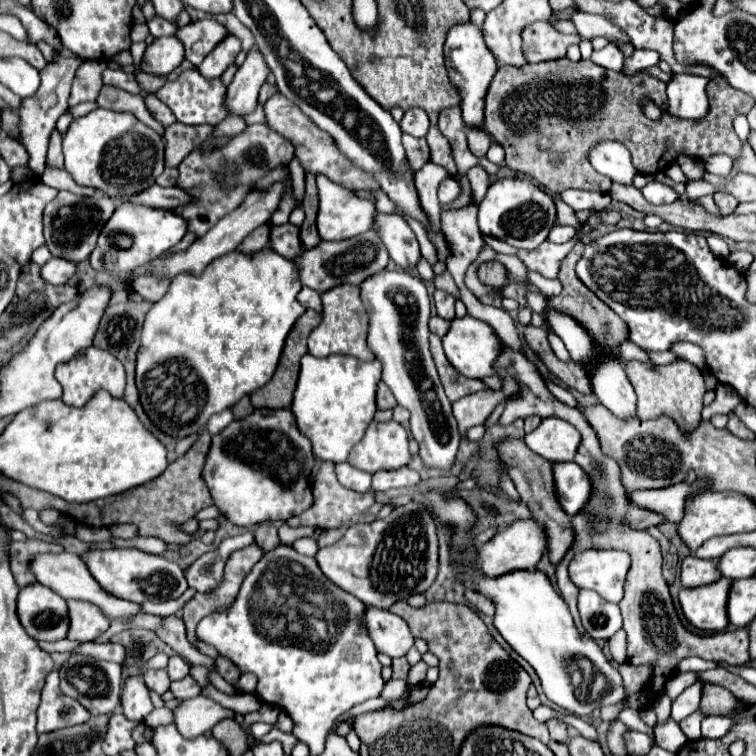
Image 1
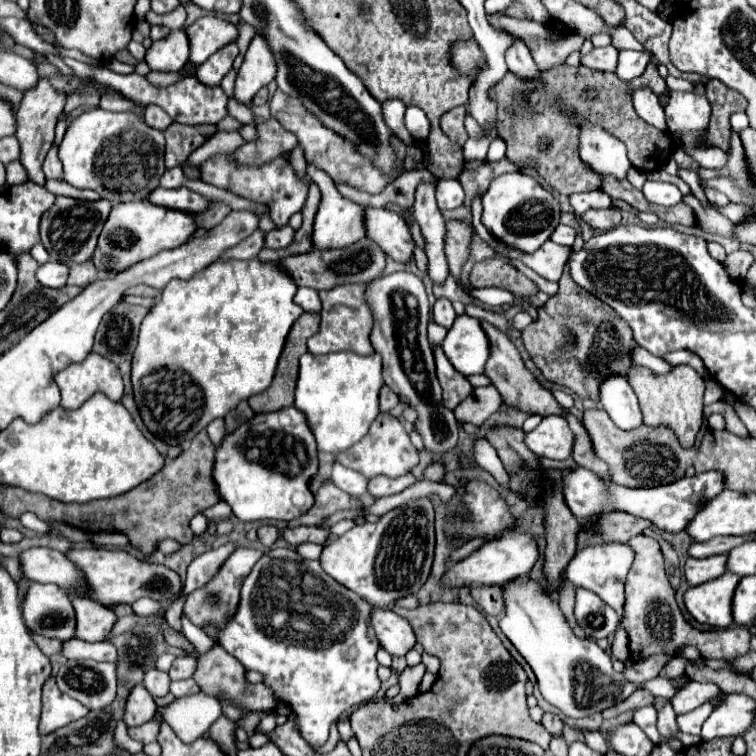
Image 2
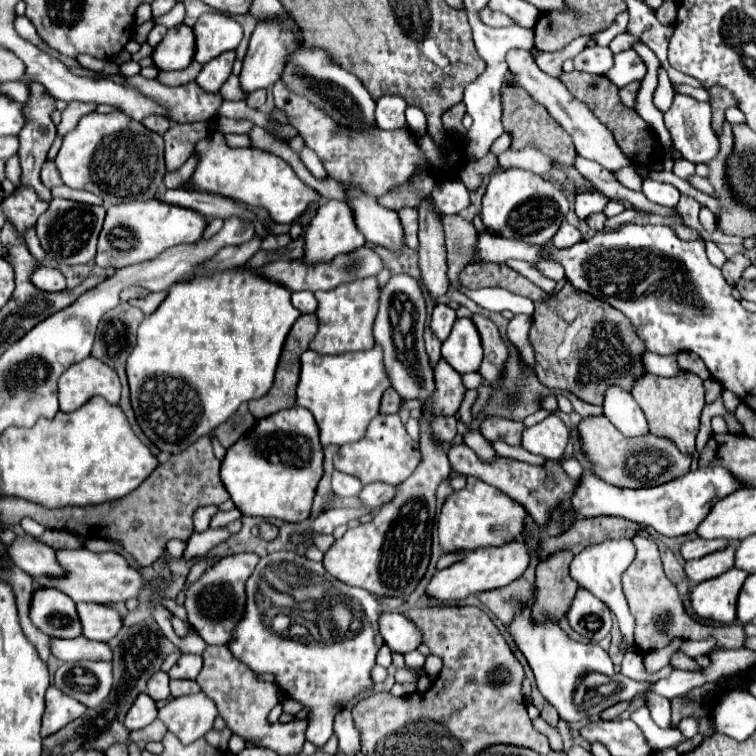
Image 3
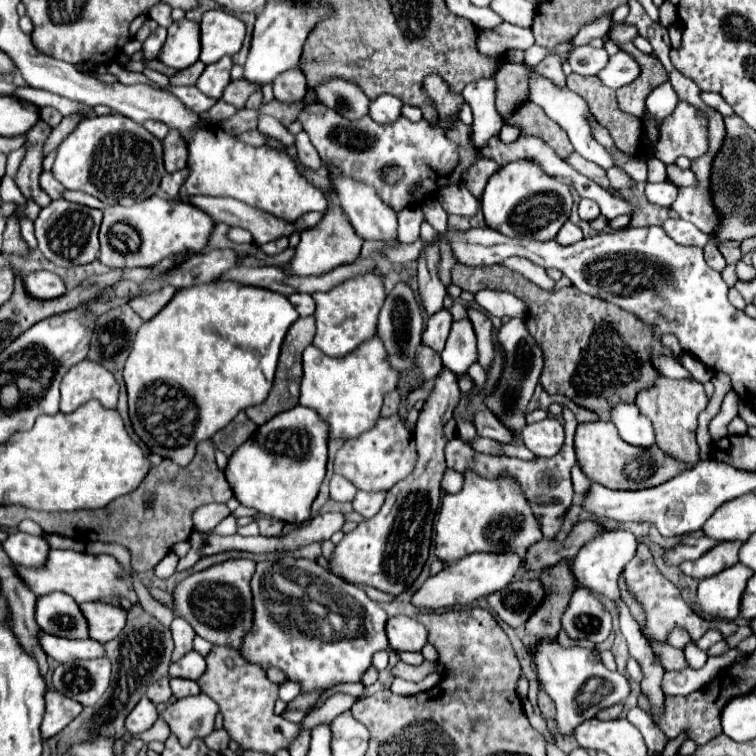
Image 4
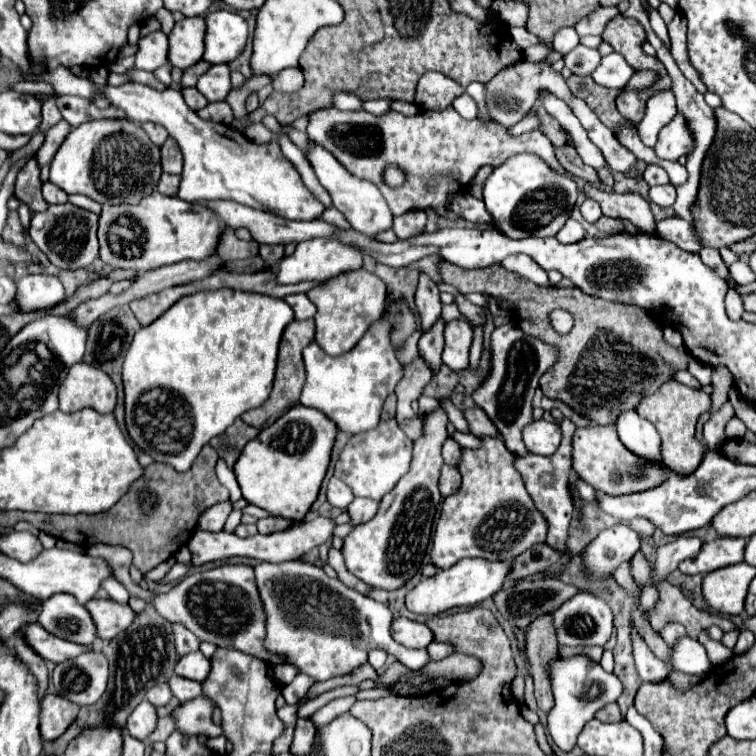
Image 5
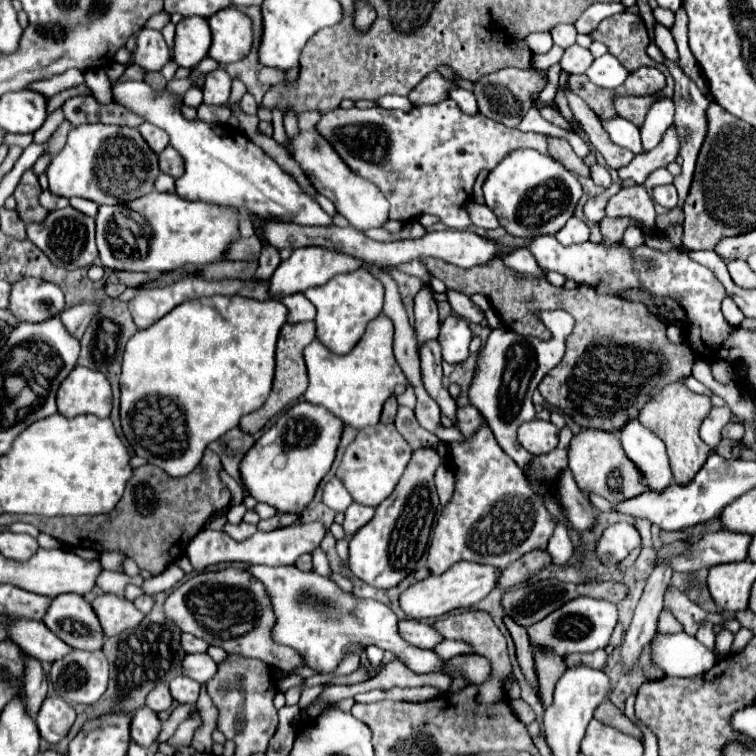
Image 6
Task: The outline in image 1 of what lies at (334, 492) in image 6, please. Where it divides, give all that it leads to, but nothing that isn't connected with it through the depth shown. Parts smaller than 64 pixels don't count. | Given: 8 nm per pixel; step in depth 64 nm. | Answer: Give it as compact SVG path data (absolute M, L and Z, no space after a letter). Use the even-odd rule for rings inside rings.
M342 462L336 466L336 476L338 476L338 482L350 490L366 492L370 488L372 474L360 472L358 468L352 468L352 464L348 464L348 462Z

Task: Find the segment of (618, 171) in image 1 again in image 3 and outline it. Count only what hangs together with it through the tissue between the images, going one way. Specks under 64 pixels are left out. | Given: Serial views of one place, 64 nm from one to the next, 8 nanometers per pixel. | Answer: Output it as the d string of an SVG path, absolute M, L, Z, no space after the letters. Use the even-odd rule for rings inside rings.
M512 50L512 52L508 52L506 62L508 62L508 66L510 66L510 72L514 74L516 84L520 84L522 88L526 88L526 90L530 92L530 96L532 96L536 102L544 104L544 108L552 114L552 118L558 120L558 122L566 128L566 132L572 136L572 140L574 140L574 144L576 144L578 156L584 156L584 158L588 158L588 160L594 160L594 162L598 162L600 166L608 168L610 172L618 172L618 170L622 170L622 168L626 168L626 166L632 164L632 162L624 156L624 152L620 152L620 146L616 146L616 138L612 136L612 132L608 132L608 128L598 122L598 118L588 110L588 106L582 104L582 102L578 102L578 100L566 90L566 86L564 86L558 78L552 78L552 76L544 74L544 72L536 66L530 50Z

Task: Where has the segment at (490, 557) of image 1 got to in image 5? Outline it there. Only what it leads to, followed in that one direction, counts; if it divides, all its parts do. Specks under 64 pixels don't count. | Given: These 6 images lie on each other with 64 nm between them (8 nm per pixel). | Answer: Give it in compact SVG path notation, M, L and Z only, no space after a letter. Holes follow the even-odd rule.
M464 558L452 568L438 570L434 576L424 578L414 590L408 592L406 596L406 606L408 610L416 614L426 614L426 616L436 616L444 610L450 610L454 606L476 606L482 600L494 596L506 582L508 574L512 572L510 562L492 562L484 558Z

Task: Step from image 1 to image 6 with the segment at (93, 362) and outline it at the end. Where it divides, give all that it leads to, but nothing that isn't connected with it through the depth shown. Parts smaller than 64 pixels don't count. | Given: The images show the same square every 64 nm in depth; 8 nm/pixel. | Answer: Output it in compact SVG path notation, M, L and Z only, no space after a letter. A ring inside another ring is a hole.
M76 366L58 390L58 412L62 416L94 414L108 418L112 410L112 386L102 372Z

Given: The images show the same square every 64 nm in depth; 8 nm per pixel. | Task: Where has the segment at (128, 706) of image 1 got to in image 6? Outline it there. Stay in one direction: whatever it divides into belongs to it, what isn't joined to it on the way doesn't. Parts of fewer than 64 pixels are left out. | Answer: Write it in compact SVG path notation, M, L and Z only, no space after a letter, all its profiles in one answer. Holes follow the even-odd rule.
M148 706L138 708L136 714L132 716L130 722L130 736L134 742L138 742L140 746L150 746L152 742L156 742L156 736L160 732L160 720L156 716L156 712L150 712Z

